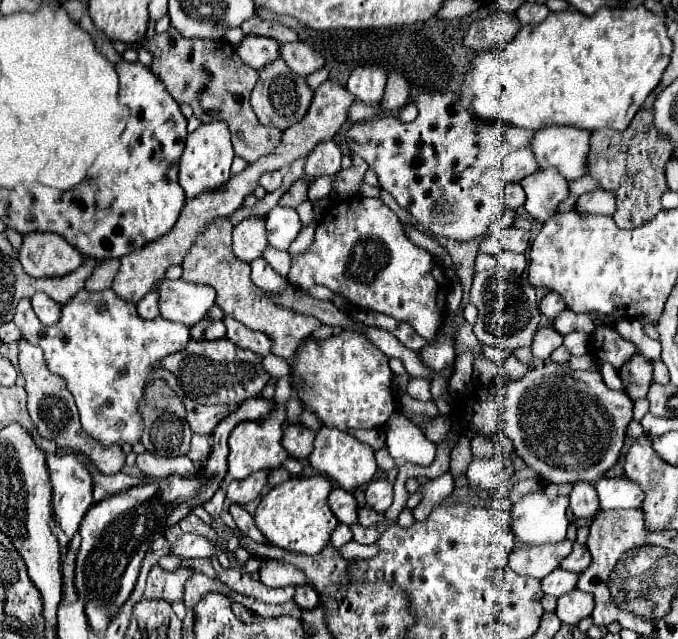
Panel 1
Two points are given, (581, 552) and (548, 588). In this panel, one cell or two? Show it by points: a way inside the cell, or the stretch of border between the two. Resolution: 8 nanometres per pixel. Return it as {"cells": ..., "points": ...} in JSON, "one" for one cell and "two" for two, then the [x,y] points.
{"cells":"two","points":[[560,566],[563,569],[566,569],[567,571],[572,571],[573,573],[580,574]]}

